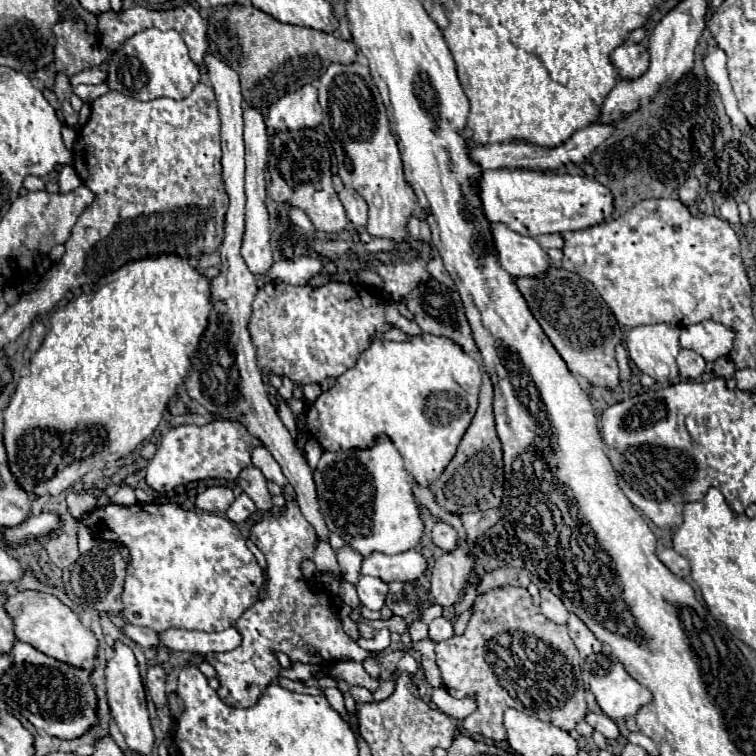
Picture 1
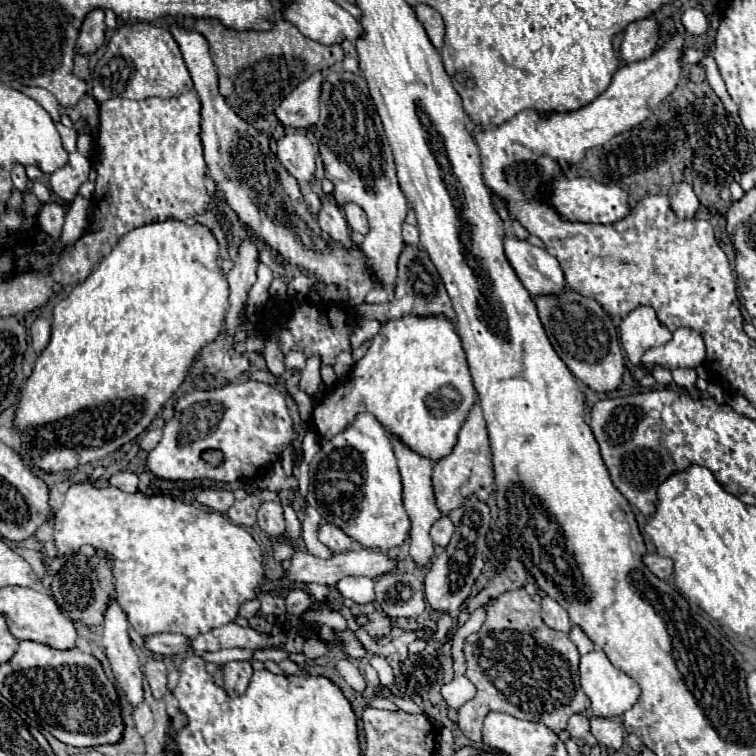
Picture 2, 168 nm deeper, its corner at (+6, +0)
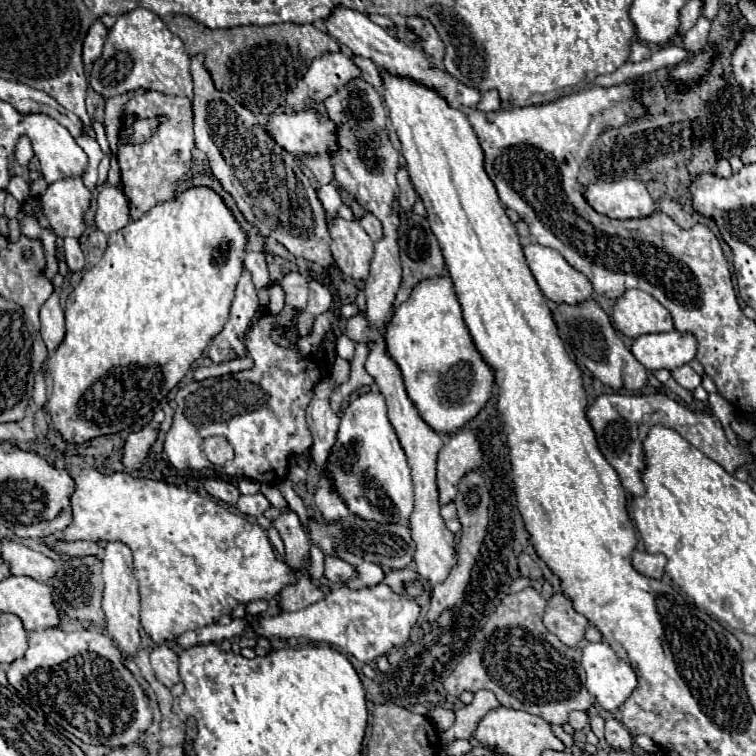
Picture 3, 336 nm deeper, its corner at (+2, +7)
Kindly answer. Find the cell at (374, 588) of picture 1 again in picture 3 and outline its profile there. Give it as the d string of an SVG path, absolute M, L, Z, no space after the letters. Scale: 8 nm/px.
M328 555L326 557L326 571L324 571L324 575L326 575L326 579L330 583L336 585L336 583L346 583L348 579L354 579L358 575L358 571L350 563L346 563L346 561L338 559L338 557Z

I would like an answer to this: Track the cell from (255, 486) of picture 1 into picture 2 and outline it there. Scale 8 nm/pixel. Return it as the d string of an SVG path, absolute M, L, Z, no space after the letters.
M264 502L258 510L258 526L274 538L284 536L286 524L284 524L282 506L276 506L276 502Z

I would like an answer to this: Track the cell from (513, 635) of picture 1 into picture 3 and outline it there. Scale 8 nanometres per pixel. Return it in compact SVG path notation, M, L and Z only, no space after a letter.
M526 587L516 595L506 595L502 603L496 607L496 611L490 613L484 629L476 631L468 655L456 665L452 675L446 679L444 689L450 695L460 695L464 689L472 693L480 689L488 689L498 697L498 701L504 707L512 707L512 709L520 709L526 713L538 715L544 721L548 721L550 725L568 723L570 711L576 711L576 709L588 711L592 707L592 697L584 687L586 675L580 665L580 651L566 647L556 635L552 635L544 627L542 623L544 607L546 607L546 599L532 587Z

